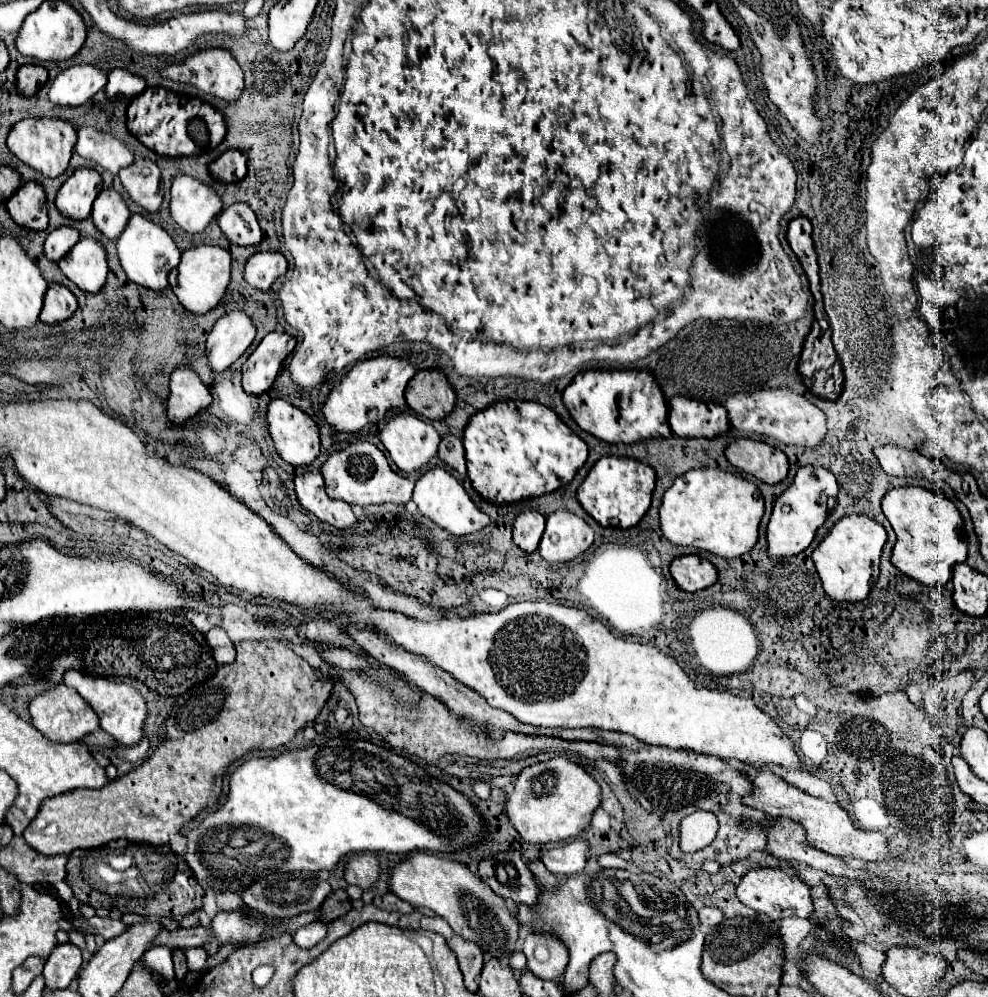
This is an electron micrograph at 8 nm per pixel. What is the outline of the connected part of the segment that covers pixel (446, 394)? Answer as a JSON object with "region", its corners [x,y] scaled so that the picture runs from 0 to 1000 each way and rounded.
{"region":[[[446,371],[422,373],[410,391],[410,399],[422,415],[434,421],[448,421],[459,413],[463,403],[463,397]]]}

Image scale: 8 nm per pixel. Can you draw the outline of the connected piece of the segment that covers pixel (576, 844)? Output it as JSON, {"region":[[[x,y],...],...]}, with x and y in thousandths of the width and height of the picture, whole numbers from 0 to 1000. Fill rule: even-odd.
{"region":[[[580,843],[572,849],[554,853],[550,857],[548,865],[562,879],[580,879],[580,877],[590,875],[592,867],[594,867],[594,855],[596,855],[596,851],[594,851],[592,843]]]}

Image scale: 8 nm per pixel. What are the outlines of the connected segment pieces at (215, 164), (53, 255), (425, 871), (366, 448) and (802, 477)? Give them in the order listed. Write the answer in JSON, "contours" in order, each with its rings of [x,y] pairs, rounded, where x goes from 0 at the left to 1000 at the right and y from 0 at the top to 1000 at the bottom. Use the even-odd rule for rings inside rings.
{"contours":[[[[230,150],[212,164],[212,175],[222,183],[242,183],[250,175],[250,156],[242,150]]],[[[62,227],[48,237],[44,245],[44,255],[46,259],[60,263],[76,247],[76,243],[80,243],[80,233],[72,227]]],[[[422,855],[398,871],[394,891],[406,903],[438,913],[442,919],[450,921],[467,941],[481,945],[503,963],[513,963],[523,953],[527,931],[523,925],[523,911],[513,907],[511,901],[505,901],[483,877],[465,865]]],[[[359,443],[353,449],[339,453],[331,459],[331,463],[325,469],[325,475],[329,479],[329,489],[333,499],[347,502],[355,508],[376,508],[376,506],[412,506],[416,502],[416,493],[420,483],[416,479],[410,479],[396,471],[392,459],[388,453],[376,445],[376,443]]],[[[815,467],[807,473],[805,483],[788,497],[776,528],[776,558],[801,560],[813,554],[825,540],[827,530],[837,520],[837,502],[849,493],[845,477],[833,467]]]]}

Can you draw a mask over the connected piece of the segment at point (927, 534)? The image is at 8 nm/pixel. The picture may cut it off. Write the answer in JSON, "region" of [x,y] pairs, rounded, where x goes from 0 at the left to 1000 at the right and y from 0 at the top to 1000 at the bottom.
{"region":[[[916,487],[900,491],[894,497],[892,510],[908,536],[902,566],[930,586],[956,590],[963,582],[965,568],[979,562],[979,538],[967,506],[944,491]]]}

